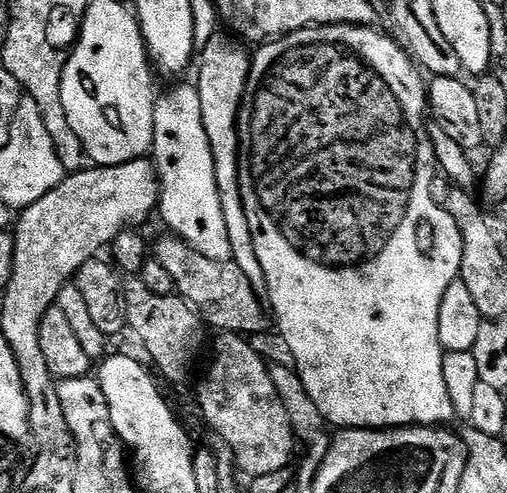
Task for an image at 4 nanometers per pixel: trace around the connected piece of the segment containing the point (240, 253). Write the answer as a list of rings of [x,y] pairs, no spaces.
[[[218,32],[213,35],[207,46],[201,49],[197,67],[199,72],[195,85],[199,92],[203,126],[209,138],[211,152],[214,156],[216,182],[220,196],[221,210],[225,218],[228,242],[231,243],[232,263],[239,266],[239,270],[247,277],[251,290],[262,302],[268,301],[269,287],[266,275],[255,254],[255,246],[251,242],[251,230],[247,223],[246,210],[241,196],[241,183],[238,182],[238,140],[237,140],[237,114],[241,107],[242,95],[245,93],[246,80],[249,77],[252,59],[240,41],[232,35]]]

